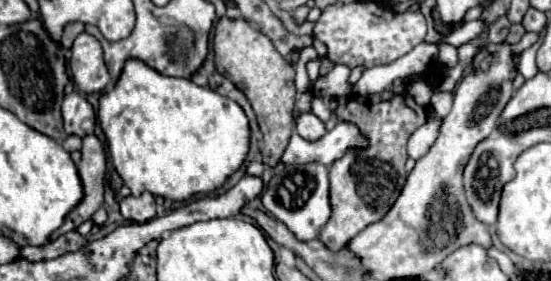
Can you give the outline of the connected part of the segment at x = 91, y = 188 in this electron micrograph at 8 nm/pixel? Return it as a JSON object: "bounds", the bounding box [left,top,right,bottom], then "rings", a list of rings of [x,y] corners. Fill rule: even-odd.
{"bounds":[50,135,106,241],"rings":[[[86,135],[82,139],[82,161],[78,163],[78,175],[82,181],[84,199],[68,213],[68,219],[58,227],[50,241],[56,241],[60,235],[76,229],[80,223],[88,221],[92,213],[102,205],[104,201],[104,173],[106,173],[106,155],[100,139],[96,135]]]}

